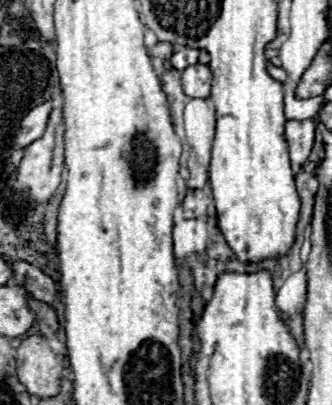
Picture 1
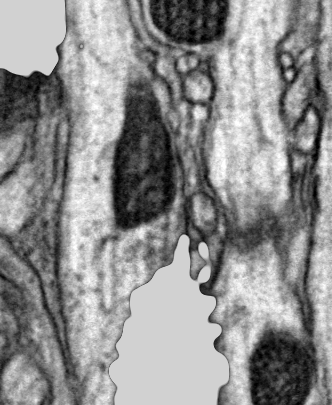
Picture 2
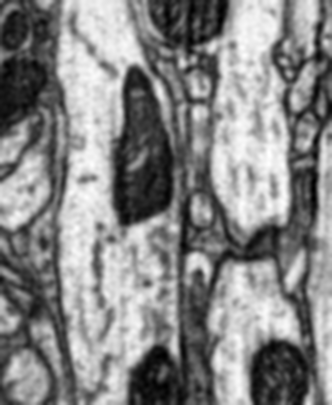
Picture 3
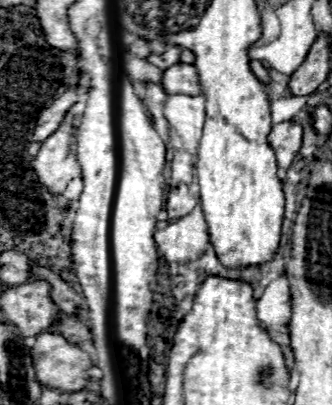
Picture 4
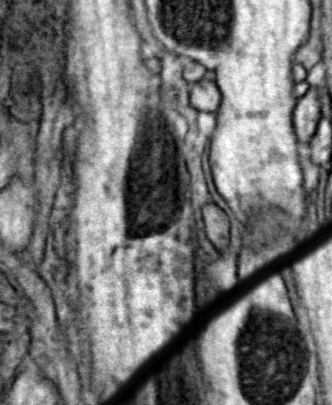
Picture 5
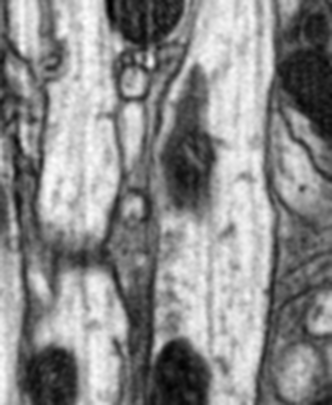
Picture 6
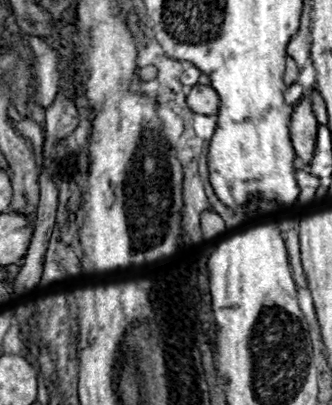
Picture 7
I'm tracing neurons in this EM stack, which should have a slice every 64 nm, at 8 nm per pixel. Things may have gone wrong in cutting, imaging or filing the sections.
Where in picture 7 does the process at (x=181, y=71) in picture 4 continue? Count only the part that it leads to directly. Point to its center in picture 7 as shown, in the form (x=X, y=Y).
(x=203, y=100)

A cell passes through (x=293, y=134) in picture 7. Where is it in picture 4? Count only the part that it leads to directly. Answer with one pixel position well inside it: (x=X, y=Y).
(x=320, y=61)

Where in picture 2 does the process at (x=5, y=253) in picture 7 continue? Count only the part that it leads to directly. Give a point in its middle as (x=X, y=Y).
(x=11, y=206)

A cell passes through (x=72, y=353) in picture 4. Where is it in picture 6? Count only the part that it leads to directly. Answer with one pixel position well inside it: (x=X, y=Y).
(x=295, y=375)

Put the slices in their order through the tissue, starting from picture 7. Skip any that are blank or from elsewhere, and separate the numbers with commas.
7, 5, 2, 3, 6, 1, 4

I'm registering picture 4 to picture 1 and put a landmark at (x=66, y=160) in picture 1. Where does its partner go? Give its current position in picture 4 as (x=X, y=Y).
(x=79, y=160)

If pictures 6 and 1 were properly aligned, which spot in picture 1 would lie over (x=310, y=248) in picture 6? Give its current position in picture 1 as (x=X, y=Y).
(x=21, y=248)

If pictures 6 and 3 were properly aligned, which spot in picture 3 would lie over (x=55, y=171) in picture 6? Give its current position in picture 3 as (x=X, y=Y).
(x=276, y=171)

